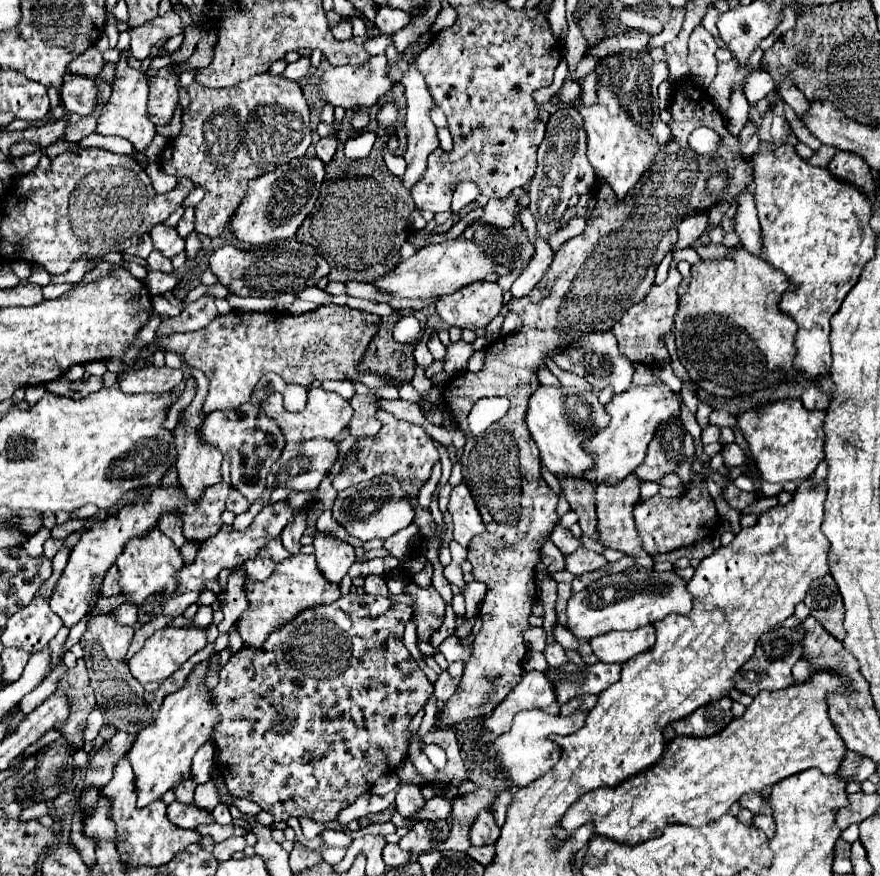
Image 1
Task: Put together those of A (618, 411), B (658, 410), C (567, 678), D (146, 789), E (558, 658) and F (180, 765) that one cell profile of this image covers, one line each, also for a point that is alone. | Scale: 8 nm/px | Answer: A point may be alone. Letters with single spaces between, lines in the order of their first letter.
A B
C
D F
E

